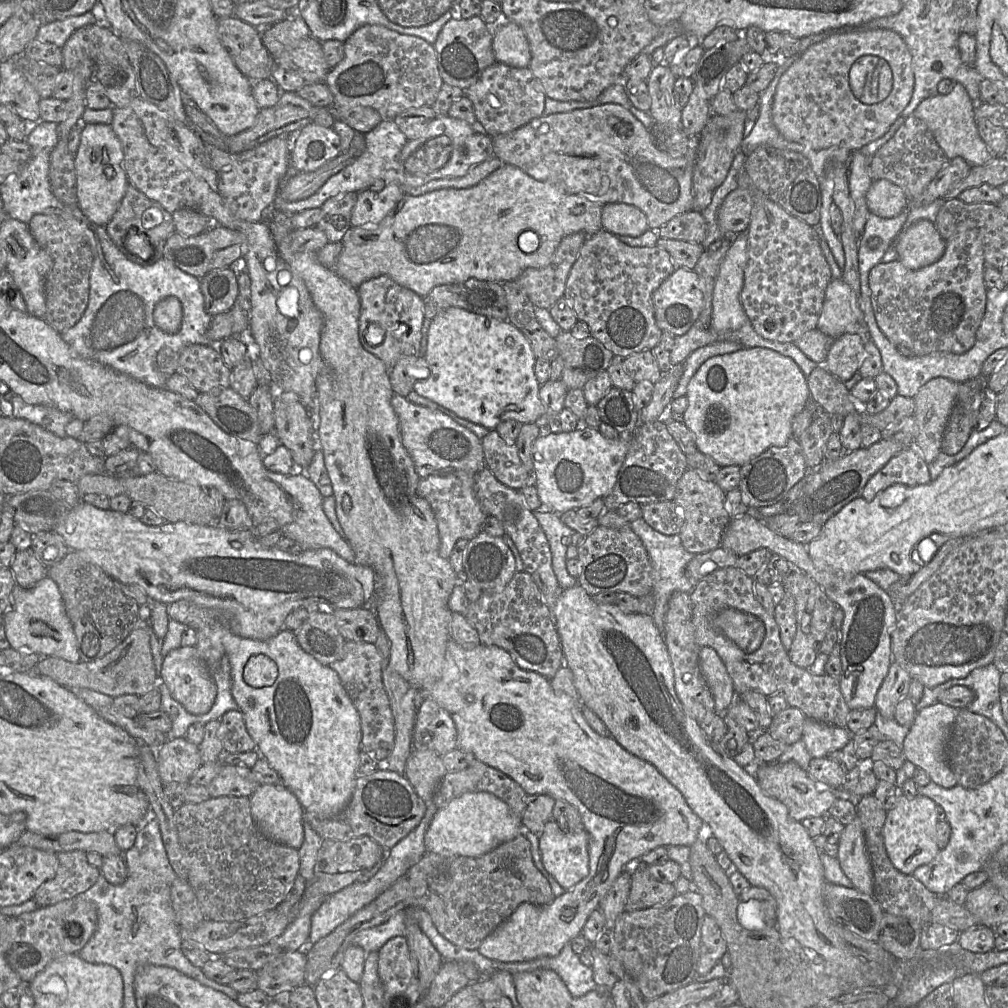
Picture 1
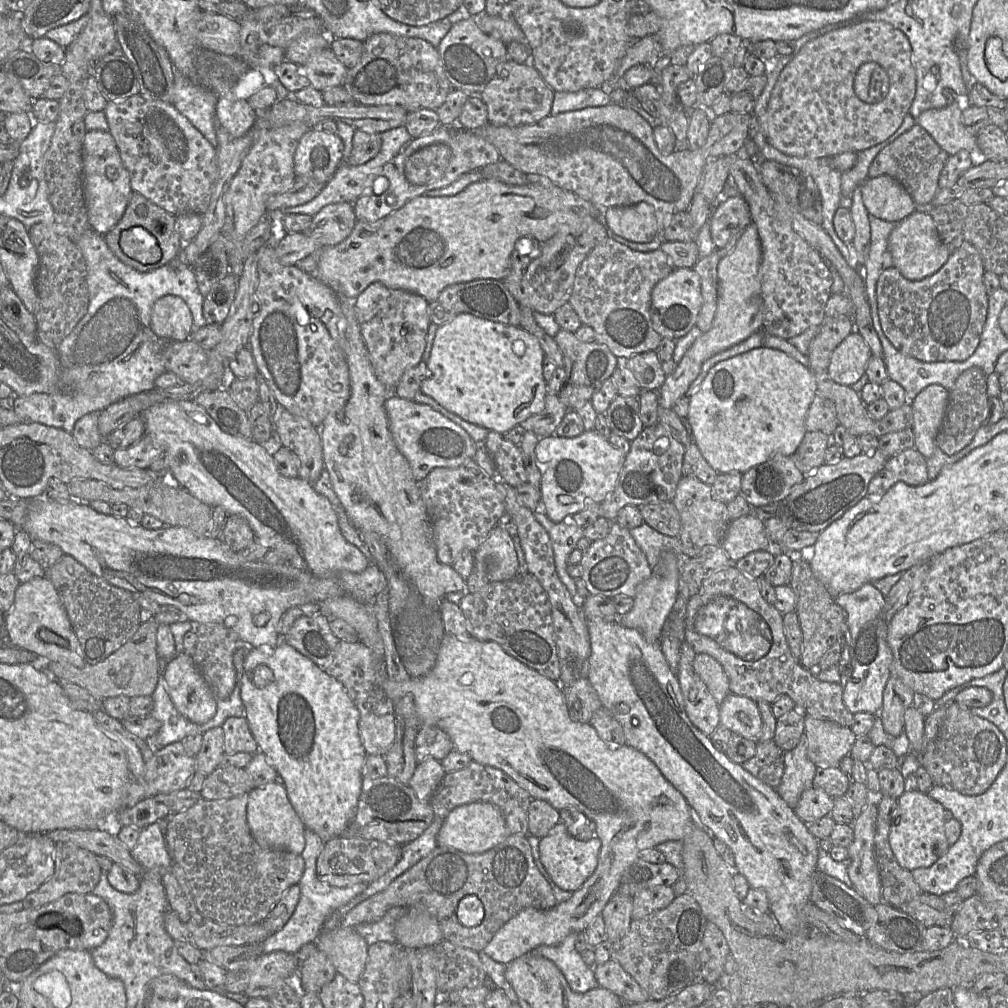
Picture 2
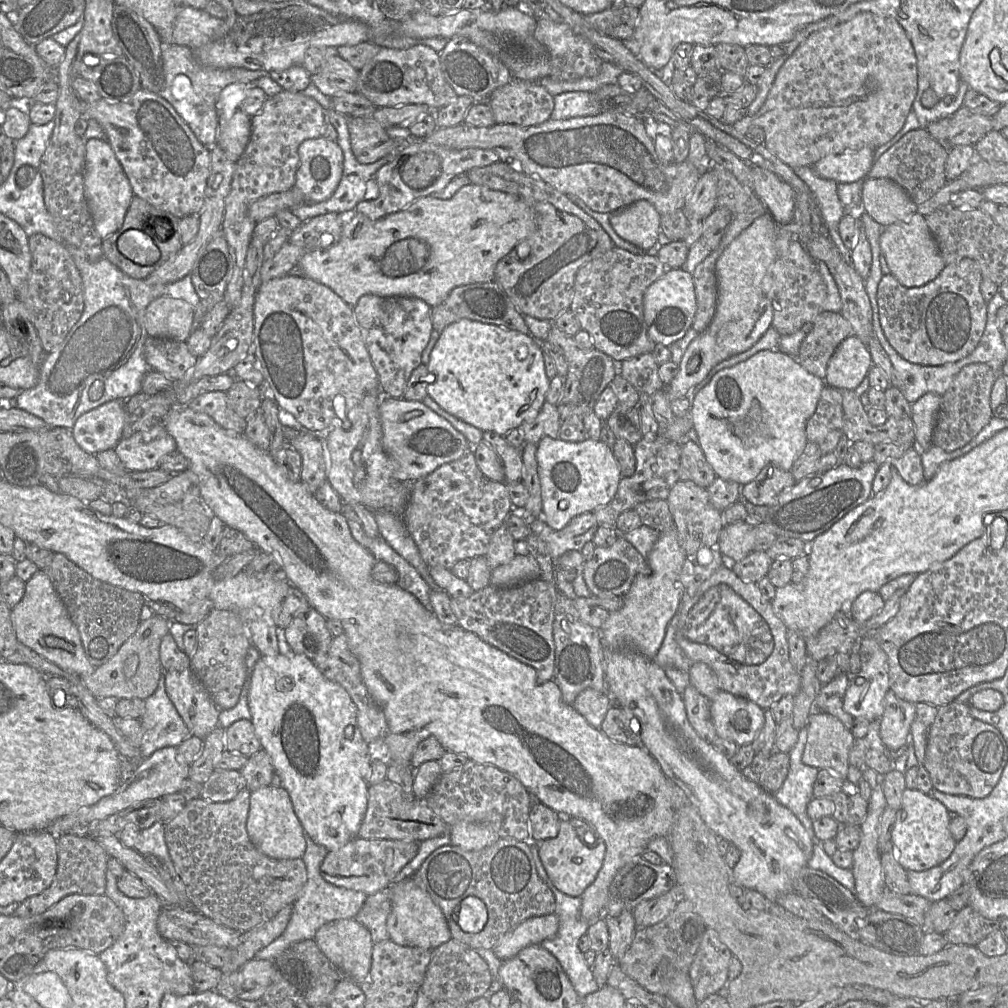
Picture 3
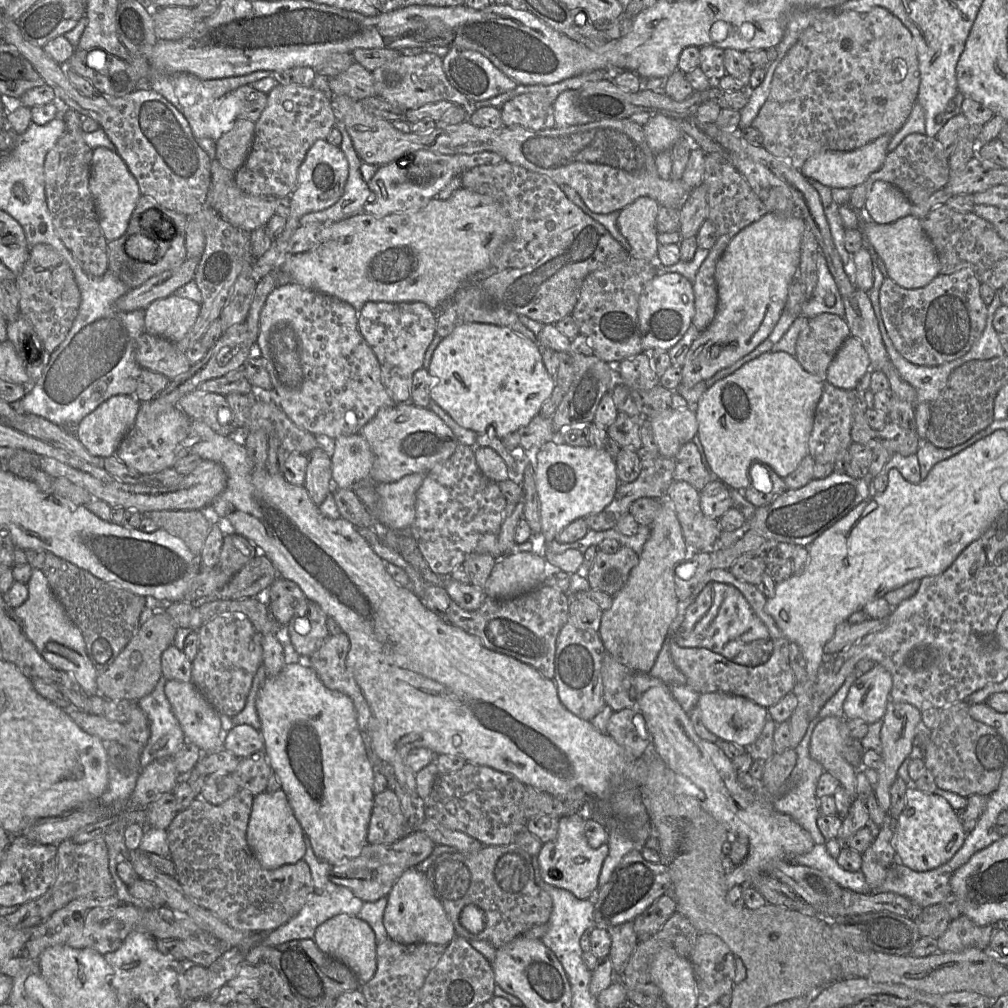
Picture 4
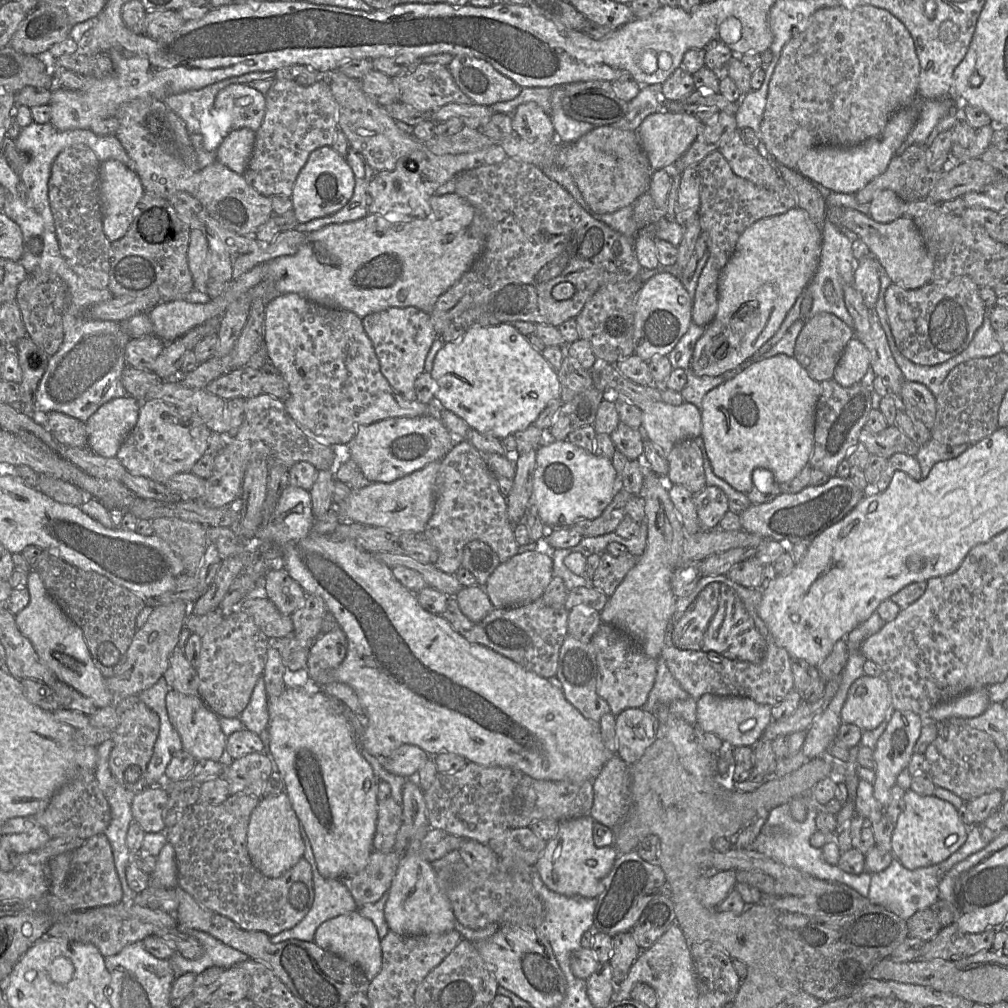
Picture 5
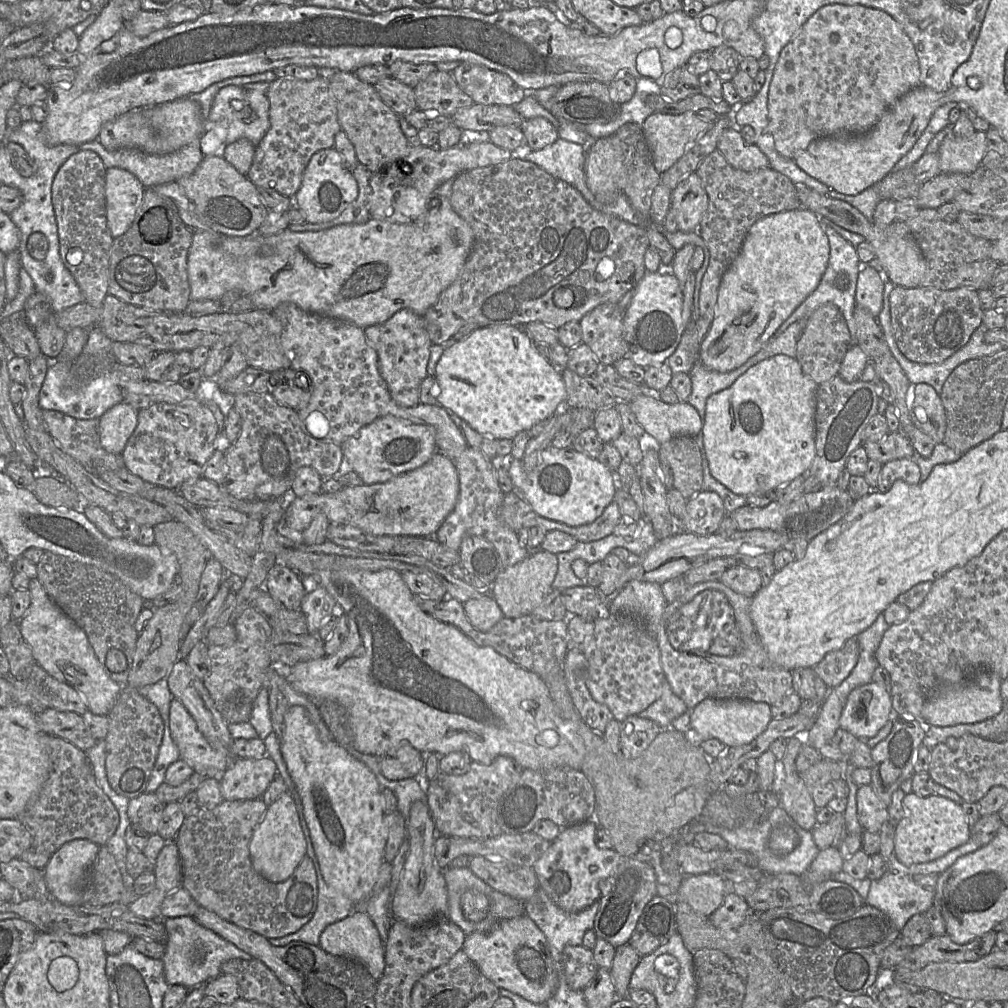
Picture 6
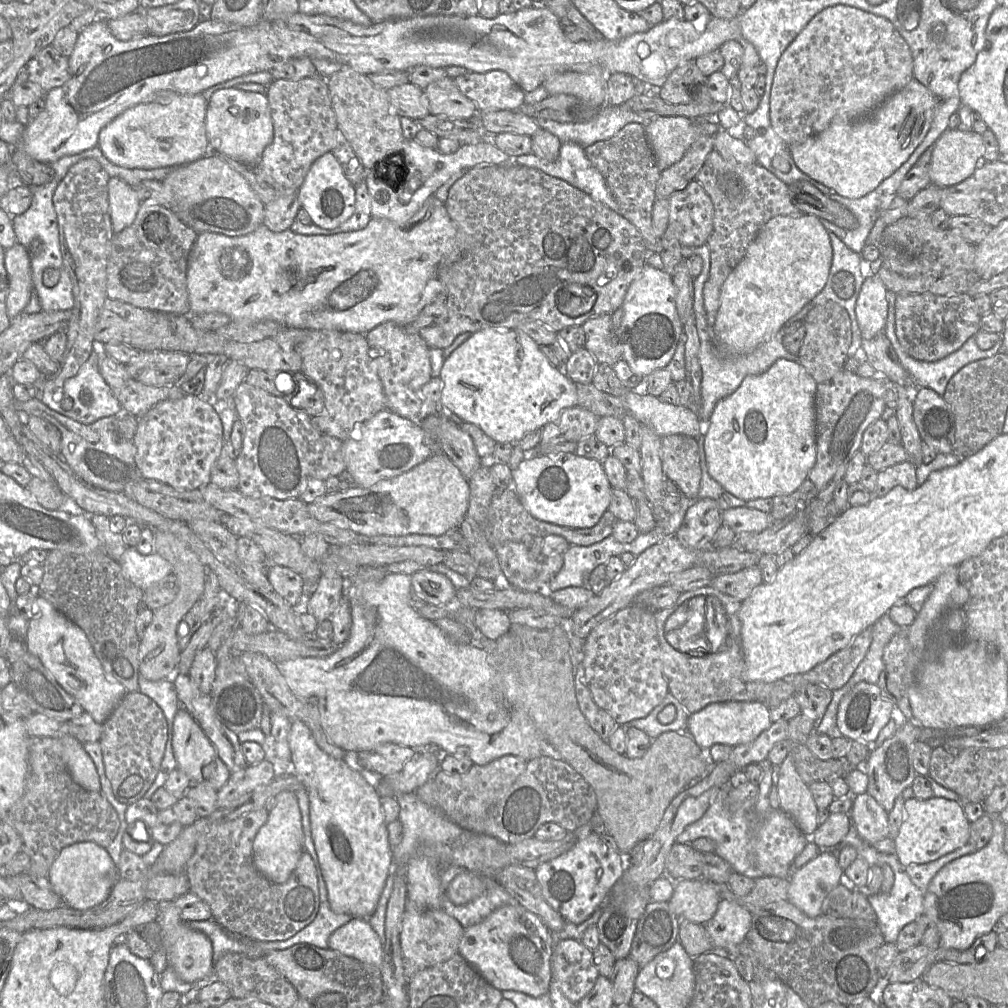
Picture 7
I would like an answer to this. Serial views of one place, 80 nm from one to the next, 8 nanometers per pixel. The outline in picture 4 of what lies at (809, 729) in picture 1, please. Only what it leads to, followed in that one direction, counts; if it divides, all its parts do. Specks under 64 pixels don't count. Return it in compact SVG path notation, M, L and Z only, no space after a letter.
M834 716L826 717L818 722L813 730L809 752L811 758L819 762L825 771L831 773L839 781L840 785L845 788L851 800L853 800L857 797L856 771L858 769L851 766L843 757L843 749L849 738L851 737L845 719L839 719Z

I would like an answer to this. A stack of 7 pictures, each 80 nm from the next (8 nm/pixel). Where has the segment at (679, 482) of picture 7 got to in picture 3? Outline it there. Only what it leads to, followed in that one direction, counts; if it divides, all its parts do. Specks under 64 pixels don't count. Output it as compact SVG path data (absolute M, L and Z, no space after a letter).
M691 440L684 443L681 450L679 480L689 480L707 489L716 477L701 447Z

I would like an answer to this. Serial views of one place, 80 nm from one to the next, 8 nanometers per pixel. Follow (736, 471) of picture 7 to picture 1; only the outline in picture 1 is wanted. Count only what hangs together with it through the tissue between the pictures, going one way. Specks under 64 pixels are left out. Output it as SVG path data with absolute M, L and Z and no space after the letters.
M753 347L708 359L689 382L686 397L688 407L683 423L694 434L698 450L722 468L742 467L771 447L786 446L792 438L793 419L805 409L811 394L807 377L792 358L771 349Z

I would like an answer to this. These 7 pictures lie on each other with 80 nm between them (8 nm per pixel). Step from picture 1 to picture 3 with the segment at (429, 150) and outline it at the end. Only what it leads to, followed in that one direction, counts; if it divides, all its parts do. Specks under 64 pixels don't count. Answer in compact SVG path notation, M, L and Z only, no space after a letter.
M418 152L402 163L401 178L412 189L428 187L441 174L440 158L432 152Z

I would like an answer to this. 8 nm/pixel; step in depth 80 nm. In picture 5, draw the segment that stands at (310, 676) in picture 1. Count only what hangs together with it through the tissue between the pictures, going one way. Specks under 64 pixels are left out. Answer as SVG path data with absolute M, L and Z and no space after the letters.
M287 686L278 697L268 698L271 757L309 838L319 873L337 880L362 871L374 851L380 781L357 748L345 707L322 689L307 692L301 686Z

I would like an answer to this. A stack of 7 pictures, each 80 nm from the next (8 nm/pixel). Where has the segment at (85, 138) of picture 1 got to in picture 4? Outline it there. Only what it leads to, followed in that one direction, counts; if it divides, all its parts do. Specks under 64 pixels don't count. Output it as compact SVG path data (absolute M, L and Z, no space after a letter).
M97 147L92 151L89 188L96 206L100 228L107 241L121 237L141 196L138 183L115 150Z

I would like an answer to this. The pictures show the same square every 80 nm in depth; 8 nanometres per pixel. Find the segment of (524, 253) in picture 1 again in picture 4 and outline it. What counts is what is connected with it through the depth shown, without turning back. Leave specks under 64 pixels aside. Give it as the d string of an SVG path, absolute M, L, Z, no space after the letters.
M459 188L454 191L448 199L431 199L428 204L419 210L405 210L396 212L384 217L375 217L366 213L358 213L341 221L334 223L323 223L324 228L319 236L319 245L309 251L295 255L287 255L285 262L280 269L286 272L291 281L294 281L306 288L333 296L349 303L359 312L368 301L374 302L423 302L432 310L439 309L452 295L476 274L485 270L491 263L499 247L511 236L511 223L505 211L492 197L471 191L467 188Z

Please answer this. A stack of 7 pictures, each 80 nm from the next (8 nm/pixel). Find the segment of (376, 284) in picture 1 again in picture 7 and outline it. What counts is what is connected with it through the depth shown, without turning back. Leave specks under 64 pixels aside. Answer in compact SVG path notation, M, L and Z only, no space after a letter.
M394 322L382 323L366 334L370 356L386 397L386 409L411 421L420 421L424 414L423 386L432 378L430 347L416 333Z

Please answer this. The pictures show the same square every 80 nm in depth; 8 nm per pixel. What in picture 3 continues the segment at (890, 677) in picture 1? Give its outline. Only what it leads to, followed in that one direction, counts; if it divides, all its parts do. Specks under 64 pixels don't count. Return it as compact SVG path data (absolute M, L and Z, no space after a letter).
M889 689L884 697L884 712L880 718L880 737L888 749L895 751L908 744L911 724L915 718L915 704L898 698Z

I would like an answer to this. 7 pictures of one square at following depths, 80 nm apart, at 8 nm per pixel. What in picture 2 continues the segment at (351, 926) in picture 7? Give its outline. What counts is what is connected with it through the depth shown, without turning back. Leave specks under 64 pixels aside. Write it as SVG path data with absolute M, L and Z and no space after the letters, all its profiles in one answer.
M354 927L321 931L316 947L327 955L337 973L358 983L366 968L369 946Z

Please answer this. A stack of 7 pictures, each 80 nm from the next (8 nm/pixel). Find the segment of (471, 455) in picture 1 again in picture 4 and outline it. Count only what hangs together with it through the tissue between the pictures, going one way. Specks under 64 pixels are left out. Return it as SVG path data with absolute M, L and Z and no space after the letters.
M412 402L395 403L379 409L375 416L362 426L359 433L366 439L374 455L371 480L376 484L395 482L412 473L426 473L437 463L448 459L459 444L452 430L439 416L429 408L414 405Z

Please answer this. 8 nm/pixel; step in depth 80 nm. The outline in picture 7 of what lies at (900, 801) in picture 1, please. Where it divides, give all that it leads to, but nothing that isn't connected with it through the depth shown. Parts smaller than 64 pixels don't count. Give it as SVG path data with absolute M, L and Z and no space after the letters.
M933 796L929 799L906 799L905 819L894 838L895 854L899 861L909 864L925 864L966 845L970 837L970 823L960 801Z

